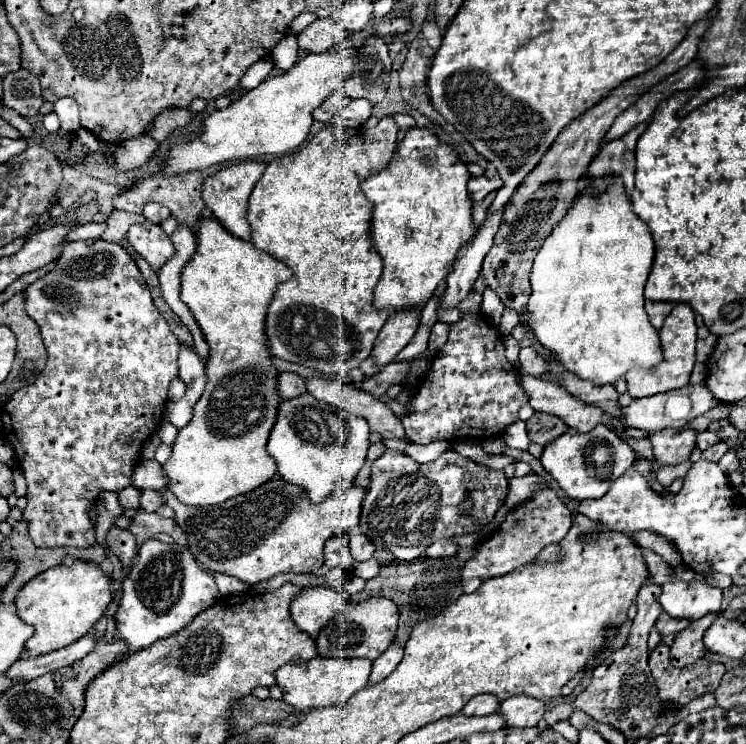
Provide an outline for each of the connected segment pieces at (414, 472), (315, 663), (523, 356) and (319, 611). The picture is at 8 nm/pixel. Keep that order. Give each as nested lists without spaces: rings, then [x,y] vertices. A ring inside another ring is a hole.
[[[452,449],[430,463],[416,463],[400,451],[386,451],[372,463],[370,487],[362,501],[360,531],[376,547],[392,551],[396,559],[412,561],[438,539],[484,529],[504,505],[506,491],[508,479],[502,469],[488,469]]]
[[[314,657],[308,663],[292,663],[282,665],[276,671],[276,683],[280,685],[284,693],[284,701],[292,705],[296,711],[310,711],[318,707],[338,705],[348,701],[354,693],[364,689],[368,685],[368,677],[372,671],[370,659],[326,659],[326,657]]]
[[[524,347],[520,351],[520,365],[522,365],[524,375],[542,377],[548,373],[548,359],[530,347]]]
[[[304,587],[290,603],[290,617],[302,631],[314,637],[346,603],[346,595],[334,587]]]

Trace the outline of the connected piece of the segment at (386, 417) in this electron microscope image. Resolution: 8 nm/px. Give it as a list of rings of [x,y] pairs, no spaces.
[[[308,379],[308,387],[312,387],[310,395],[314,395],[316,399],[364,417],[368,421],[370,431],[378,431],[384,439],[406,439],[404,427],[400,419],[392,413],[392,409],[380,399],[374,399],[372,395],[366,395],[364,391],[356,389],[354,385]]]

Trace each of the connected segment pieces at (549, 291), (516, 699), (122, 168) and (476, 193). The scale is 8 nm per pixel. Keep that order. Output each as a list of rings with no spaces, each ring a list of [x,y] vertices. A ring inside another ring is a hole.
[[[614,179],[614,181],[606,187],[604,193],[598,193],[596,189],[590,187],[590,189],[582,191],[582,193],[572,201],[568,213],[566,213],[564,219],[554,227],[554,231],[550,233],[550,237],[544,241],[540,253],[536,255],[534,265],[532,265],[532,273],[530,273],[532,295],[530,295],[530,301],[528,301],[528,305],[526,305],[526,313],[520,315],[518,311],[506,307],[500,325],[498,325],[500,334],[508,336],[519,322],[522,321],[522,323],[526,323],[526,325],[534,331],[536,339],[538,339],[568,371],[572,371],[572,373],[578,375],[580,379],[590,379],[590,381],[596,383],[596,385],[614,383],[616,379],[624,377],[624,373],[626,373],[628,369],[632,369],[632,367],[654,367],[654,365],[658,365],[658,363],[662,361],[662,347],[660,347],[658,331],[650,325],[648,315],[646,315],[646,311],[644,311],[644,301],[646,301],[646,299],[644,299],[644,285],[646,285],[646,279],[648,279],[648,275],[650,275],[652,261],[654,261],[654,241],[652,241],[652,233],[648,231],[646,223],[640,221],[640,219],[632,213],[632,209],[630,209],[630,199],[628,199],[628,195],[626,195],[626,191],[624,191],[622,179]]]
[[[514,695],[500,705],[500,715],[508,719],[510,727],[536,727],[546,711],[546,703],[530,695]]]
[[[144,135],[144,137],[134,137],[128,139],[124,143],[120,143],[114,151],[114,161],[116,161],[116,169],[120,173],[128,173],[128,171],[138,171],[142,165],[146,165],[154,153],[158,149],[158,143]]]
[[[485,175],[478,176],[470,180],[467,184],[469,196],[472,200],[481,201],[491,191],[497,191],[503,187],[504,183],[500,178],[489,179]]]

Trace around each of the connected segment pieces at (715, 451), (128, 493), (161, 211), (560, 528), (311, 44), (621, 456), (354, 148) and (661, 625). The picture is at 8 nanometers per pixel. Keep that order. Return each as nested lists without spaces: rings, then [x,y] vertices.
[[[716,443],[716,445],[708,447],[708,449],[702,453],[702,457],[708,459],[708,461],[720,461],[726,451],[728,451],[728,445],[726,445],[726,443]]]
[[[126,487],[126,491],[120,491],[118,493],[118,499],[120,499],[120,505],[124,509],[138,509],[140,507],[140,495],[142,495],[142,489],[136,489],[136,487]]]
[[[150,201],[150,203],[146,203],[146,205],[144,205],[142,215],[144,215],[150,223],[154,223],[154,225],[162,225],[162,223],[164,223],[164,217],[168,217],[168,215],[170,215],[170,211],[168,211],[164,205]]]
[[[552,489],[534,493],[534,497],[528,503],[510,511],[504,523],[492,533],[492,537],[480,543],[474,559],[466,561],[466,567],[462,569],[464,591],[476,591],[486,579],[500,577],[514,571],[516,567],[528,565],[536,557],[536,551],[540,551],[540,547],[562,541],[570,527],[572,511],[562,503],[562,499]]]
[[[316,19],[298,35],[298,45],[306,53],[322,53],[348,35],[350,31],[342,23],[336,23],[334,19]]]
[[[600,425],[590,433],[578,433],[568,429],[560,439],[556,439],[544,449],[540,461],[568,497],[582,501],[588,497],[602,497],[608,491],[608,487],[620,475],[624,475],[628,467],[632,467],[632,463],[636,461],[636,453],[626,441],[622,441],[616,435],[616,431]]]
[[[384,117],[380,119],[380,123],[374,127],[374,129],[356,129],[356,131],[348,131],[348,129],[342,129],[342,127],[324,127],[318,135],[314,135],[300,151],[296,153],[288,153],[284,157],[278,157],[274,161],[270,161],[266,165],[266,171],[264,175],[260,177],[260,181],[254,185],[254,191],[250,195],[250,209],[248,209],[248,221],[250,221],[250,227],[252,227],[252,245],[266,251],[268,255],[272,255],[274,259],[282,261],[284,265],[288,265],[292,269],[292,279],[282,283],[268,307],[268,317],[266,317],[266,335],[268,335],[268,341],[270,341],[270,349],[274,353],[274,357],[278,359],[284,359],[284,361],[290,361],[290,363],[300,363],[300,365],[306,365],[306,367],[312,367],[312,369],[318,369],[322,373],[330,373],[330,375],[336,375],[336,373],[344,373],[344,371],[352,371],[356,367],[360,367],[360,363],[364,359],[368,359],[372,355],[372,349],[374,349],[374,341],[382,329],[382,325],[386,323],[388,315],[390,315],[390,309],[376,309],[372,299],[374,299],[374,285],[378,283],[378,277],[380,277],[380,267],[382,267],[382,257],[378,255],[376,249],[372,249],[372,237],[370,237],[370,231],[372,231],[372,201],[366,199],[366,195],[362,193],[360,189],[360,183],[364,179],[368,179],[370,175],[382,171],[390,159],[390,155],[394,153],[396,149],[396,141],[398,141],[398,125],[394,123],[392,117]]]
[[[662,613],[660,617],[658,617],[658,621],[656,621],[656,627],[660,629],[660,635],[664,637],[664,635],[670,635],[670,633],[680,633],[682,629],[686,629],[690,625],[690,621],[688,619],[674,619],[674,617],[670,617],[668,613]]]

